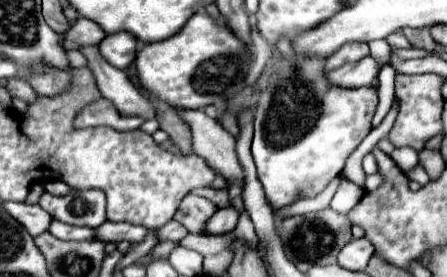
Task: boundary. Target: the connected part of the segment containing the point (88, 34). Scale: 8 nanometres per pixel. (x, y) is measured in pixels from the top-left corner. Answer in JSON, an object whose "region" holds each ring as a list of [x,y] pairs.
{"region":[[[79,17],[71,27],[71,31],[67,31],[63,37],[65,37],[63,49],[71,51],[71,49],[83,49],[87,45],[97,45],[105,37],[105,33],[101,27],[97,27],[97,23]]]}

